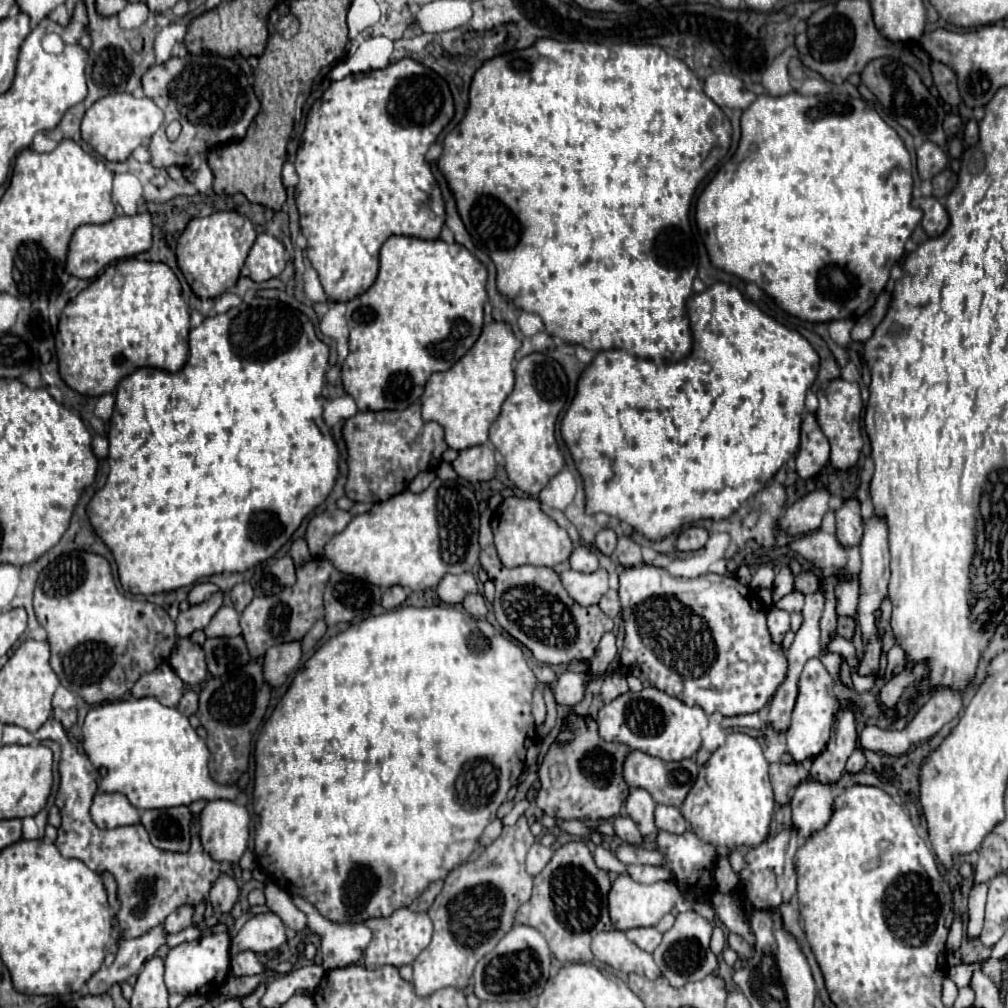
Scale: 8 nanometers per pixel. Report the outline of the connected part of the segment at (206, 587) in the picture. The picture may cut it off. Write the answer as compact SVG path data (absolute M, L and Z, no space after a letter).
M203 582L203 584L195 584L193 586L193 590L189 592L189 604L201 604L201 602L205 602L207 598L211 598L211 594L215 594L215 592L221 592L219 590L219 586L215 586L215 584L211 584L211 582Z

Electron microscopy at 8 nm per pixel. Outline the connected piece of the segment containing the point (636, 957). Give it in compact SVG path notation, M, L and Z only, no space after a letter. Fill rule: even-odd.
M619 930L597 934L591 942L591 950L597 960L609 964L619 972L627 972L627 974L635 972L647 978L661 976L661 972L657 970L657 964L653 962L653 956L641 950L637 944L629 942L625 934Z

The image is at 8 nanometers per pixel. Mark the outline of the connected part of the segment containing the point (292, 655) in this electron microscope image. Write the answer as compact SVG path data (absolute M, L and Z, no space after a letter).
M301 640L297 642L285 642L281 646L271 646L265 654L265 680L271 686L281 686L289 674L293 674L293 670L297 668L299 660L301 660Z

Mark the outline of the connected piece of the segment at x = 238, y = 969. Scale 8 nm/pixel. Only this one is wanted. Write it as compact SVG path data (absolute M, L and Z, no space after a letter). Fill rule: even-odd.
M241 950L237 954L233 954L231 958L231 972L235 976L243 976L243 974L259 974L263 972L263 964L259 962L255 952L249 950Z

